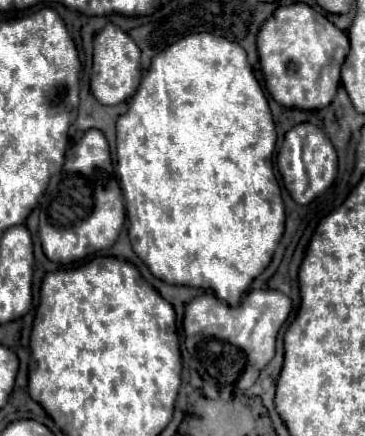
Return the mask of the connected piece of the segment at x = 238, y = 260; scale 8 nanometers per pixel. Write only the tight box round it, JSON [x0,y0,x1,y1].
[115,33,284,305]

